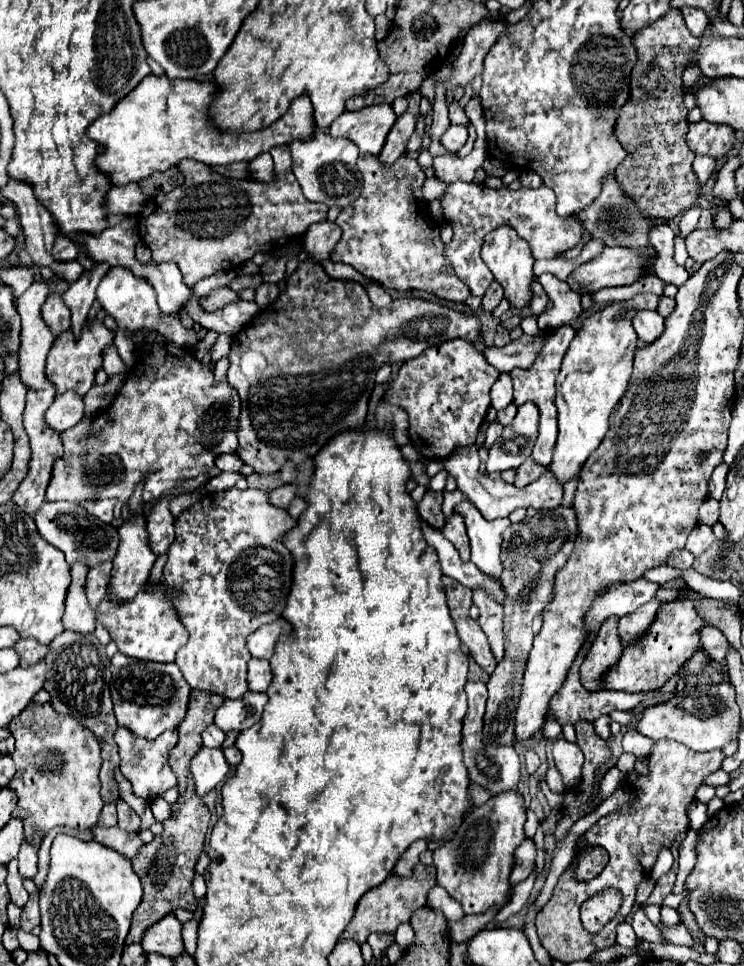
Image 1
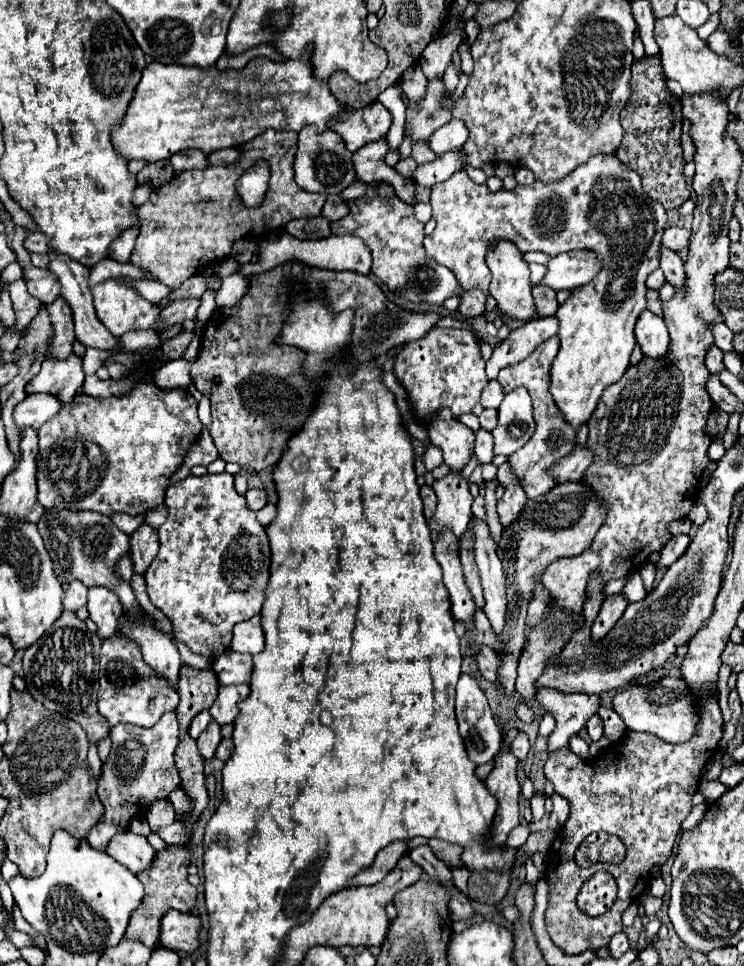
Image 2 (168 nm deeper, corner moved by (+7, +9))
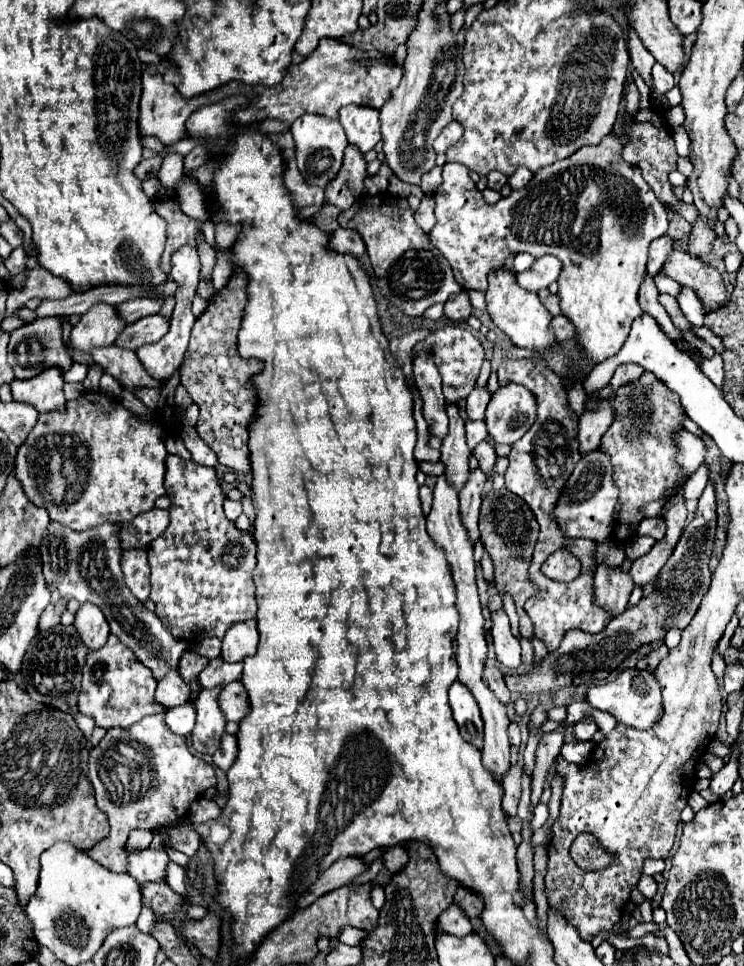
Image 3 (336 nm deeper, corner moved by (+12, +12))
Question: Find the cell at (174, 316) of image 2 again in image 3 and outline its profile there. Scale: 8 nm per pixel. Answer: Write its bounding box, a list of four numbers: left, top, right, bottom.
[115,314,169,350]

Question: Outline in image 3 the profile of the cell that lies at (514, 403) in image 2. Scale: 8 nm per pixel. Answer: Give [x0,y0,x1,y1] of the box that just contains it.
[487,384,535,444]

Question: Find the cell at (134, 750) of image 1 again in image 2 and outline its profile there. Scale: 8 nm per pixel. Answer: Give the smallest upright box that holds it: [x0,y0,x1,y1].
[86,711,180,851]

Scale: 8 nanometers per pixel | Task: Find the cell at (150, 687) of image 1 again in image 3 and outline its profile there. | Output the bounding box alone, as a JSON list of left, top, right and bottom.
[77,634,165,728]

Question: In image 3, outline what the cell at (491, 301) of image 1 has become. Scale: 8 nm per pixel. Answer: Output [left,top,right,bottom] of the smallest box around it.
[445,290,471,322]

